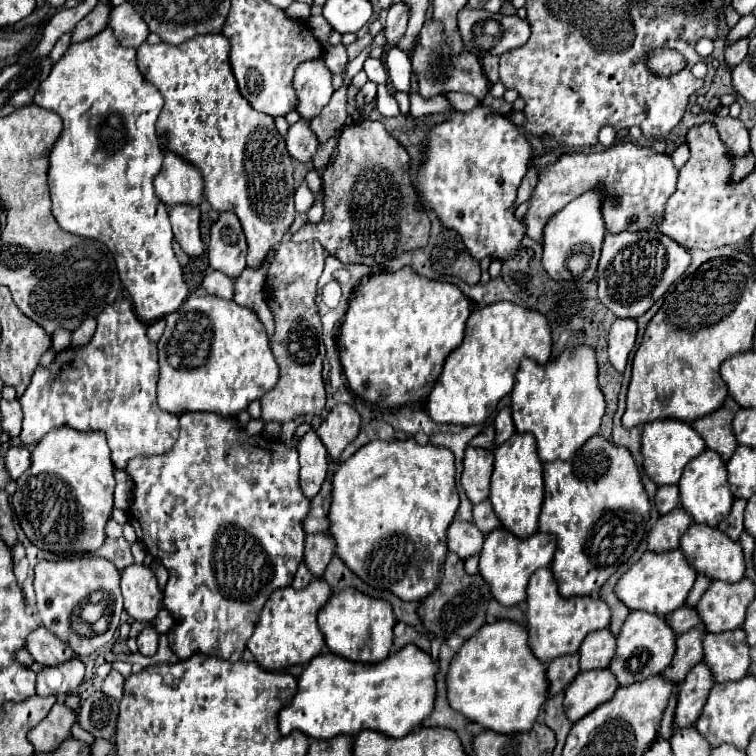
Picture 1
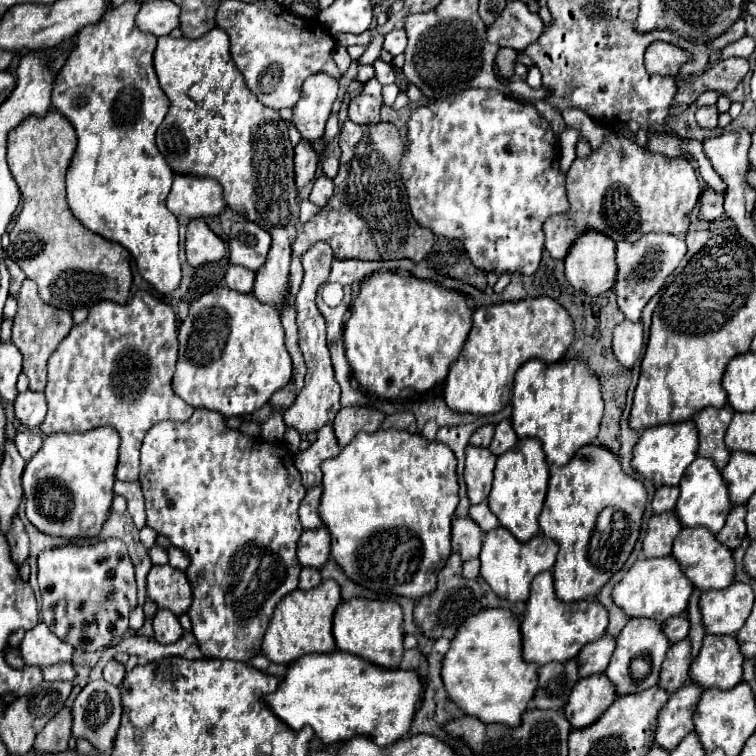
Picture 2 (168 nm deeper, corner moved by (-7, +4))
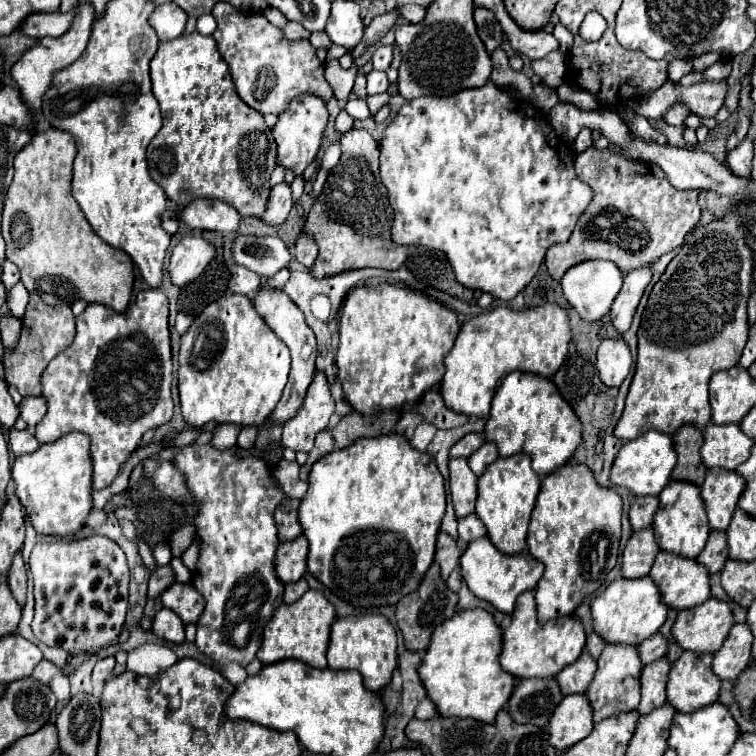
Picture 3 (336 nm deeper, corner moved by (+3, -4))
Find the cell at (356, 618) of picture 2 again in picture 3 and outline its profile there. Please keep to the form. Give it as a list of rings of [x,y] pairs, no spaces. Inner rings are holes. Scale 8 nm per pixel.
[[[358,614],[336,618],[330,630],[328,666],[336,670],[358,670],[364,678],[364,686],[372,692],[380,692],[392,680],[396,668],[396,630],[382,614]]]

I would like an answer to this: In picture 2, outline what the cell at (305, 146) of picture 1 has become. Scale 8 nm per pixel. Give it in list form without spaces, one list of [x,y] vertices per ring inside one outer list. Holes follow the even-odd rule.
[[[300,140],[300,144],[296,146],[296,154],[294,154],[294,176],[296,176],[298,188],[304,188],[310,180],[314,180],[318,160],[320,156],[312,150],[310,142]]]

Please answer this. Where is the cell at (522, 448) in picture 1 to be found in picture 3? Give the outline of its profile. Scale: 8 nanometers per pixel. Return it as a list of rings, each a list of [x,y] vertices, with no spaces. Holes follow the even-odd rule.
[[[512,454],[498,458],[478,478],[478,500],[476,514],[488,530],[492,544],[506,554],[518,554],[526,550],[526,534],[530,524],[530,512],[540,492],[540,476],[530,468],[528,454]]]

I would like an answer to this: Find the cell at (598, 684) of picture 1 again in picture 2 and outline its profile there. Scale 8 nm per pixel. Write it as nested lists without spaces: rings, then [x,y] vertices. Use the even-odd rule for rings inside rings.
[[[604,674],[580,678],[572,688],[568,702],[564,706],[566,720],[576,730],[586,728],[594,724],[594,720],[600,718],[614,700],[616,700],[616,692]]]

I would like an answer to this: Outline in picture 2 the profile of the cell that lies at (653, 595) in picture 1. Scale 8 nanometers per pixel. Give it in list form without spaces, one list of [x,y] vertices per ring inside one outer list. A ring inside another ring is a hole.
[[[672,556],[652,560],[638,558],[636,564],[624,574],[624,578],[614,586],[612,600],[628,618],[652,618],[662,624],[686,610],[692,590],[692,584],[684,580],[684,574],[680,572],[680,566],[676,564],[676,560],[672,560]]]

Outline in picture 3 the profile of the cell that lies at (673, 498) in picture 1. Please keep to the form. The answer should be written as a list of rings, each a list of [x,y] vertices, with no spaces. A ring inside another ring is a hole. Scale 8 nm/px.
[[[636,496],[632,508],[630,508],[630,524],[634,530],[642,530],[646,526],[652,526],[652,518],[658,510],[658,498],[656,496]]]

